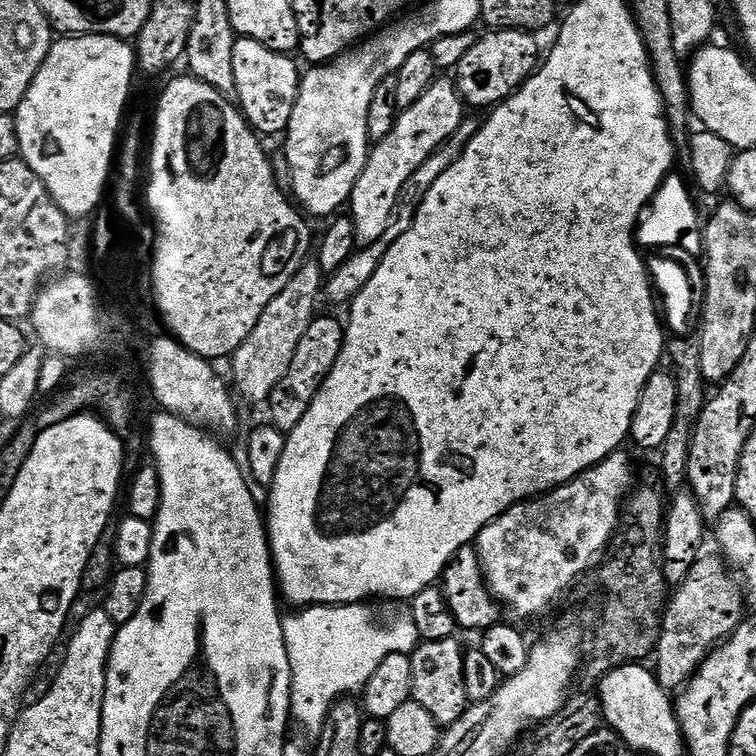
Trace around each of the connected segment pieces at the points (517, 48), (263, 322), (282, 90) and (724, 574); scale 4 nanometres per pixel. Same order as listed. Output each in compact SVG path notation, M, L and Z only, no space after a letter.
M488 30L483 34L485 36L477 38L474 47L466 53L462 62L458 62L454 69L454 83L469 109L491 110L503 100L508 100L535 73L542 51L536 45L537 37L531 32Z
M305 261L303 267L296 272L294 278L283 288L282 293L275 296L274 301L263 310L258 325L251 332L246 342L233 353L232 374L239 392L250 402L267 403L270 394L278 382L285 377L290 363L294 360L294 352L302 340L310 322L315 319L316 302L320 299L324 285L324 273L319 261Z
M240 38L234 46L235 99L244 113L244 119L261 137L276 136L279 132L281 135L288 131L302 79L302 68L292 59L289 53L270 50L262 46L262 42Z
M701 555L685 580L671 593L665 607L660 641L656 643L654 653L657 682L669 690L683 689L708 653L732 635L745 612L746 600L737 577L719 555Z

